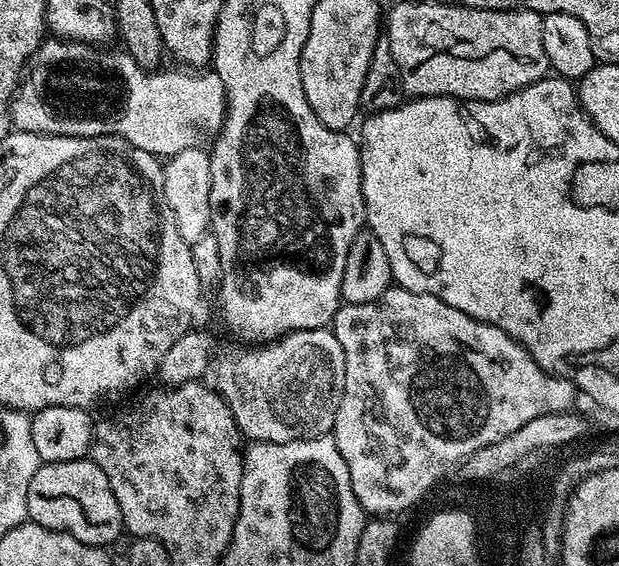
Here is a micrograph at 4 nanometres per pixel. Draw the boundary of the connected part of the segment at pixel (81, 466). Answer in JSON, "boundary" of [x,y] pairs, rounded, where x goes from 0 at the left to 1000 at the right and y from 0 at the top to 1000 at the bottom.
{"boundary":[[[145,809],[63,823],[45,859],[42,908],[60,931],[107,940],[137,961],[178,965],[200,940],[187,873],[181,873],[168,830],[162,830]]]}

